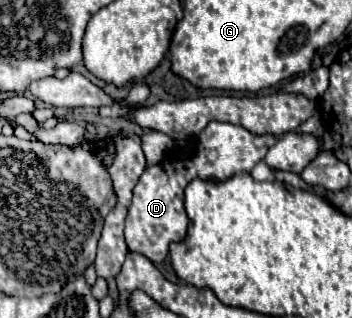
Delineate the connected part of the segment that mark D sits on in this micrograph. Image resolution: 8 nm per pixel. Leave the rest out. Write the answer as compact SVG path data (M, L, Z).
M210 121L194 141L194 153L174 153L172 157L148 165L134 187L134 197L126 217L126 245L130 251L142 253L152 263L162 263L168 247L174 241L184 241L188 229L188 215L184 209L184 189L190 181L202 179L222 183L240 173L250 173L252 167L264 159L266 151L278 141L276 135L256 135L240 125Z

